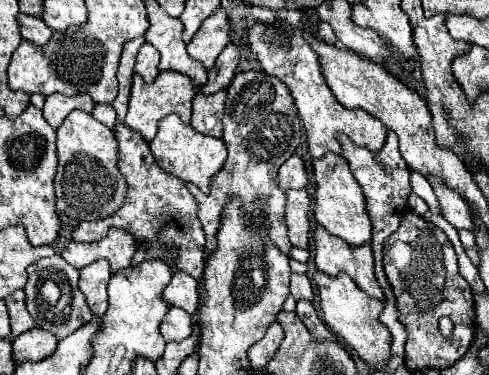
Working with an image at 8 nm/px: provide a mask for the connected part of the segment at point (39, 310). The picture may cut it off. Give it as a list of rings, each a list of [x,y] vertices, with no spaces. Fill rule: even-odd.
[[[60,254],[50,258],[42,258],[28,266],[28,282],[24,286],[26,292],[26,310],[36,318],[38,328],[48,330],[58,340],[76,332],[80,326],[92,320],[92,310],[84,300],[84,294],[78,290],[78,270],[64,262]]]

